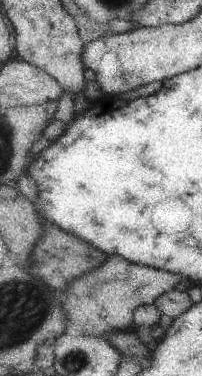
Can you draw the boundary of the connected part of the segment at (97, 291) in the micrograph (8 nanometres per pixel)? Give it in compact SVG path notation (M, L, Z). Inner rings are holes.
M118 254L109 255L101 268L75 278L62 294L63 308L67 312L65 333L105 338L107 334L132 332L137 327L134 318L135 310L139 306L153 305L157 298L173 290L179 282L181 282L181 274L137 264Z

